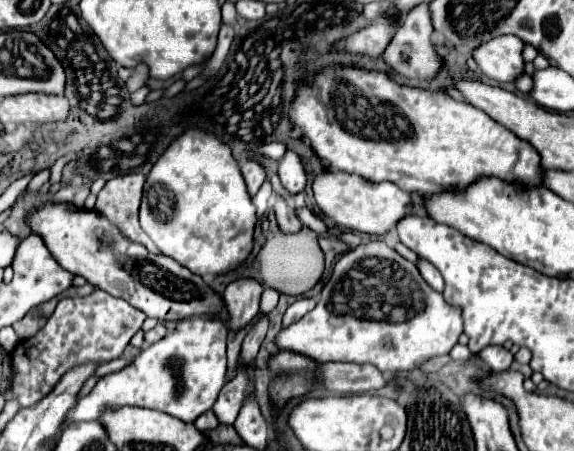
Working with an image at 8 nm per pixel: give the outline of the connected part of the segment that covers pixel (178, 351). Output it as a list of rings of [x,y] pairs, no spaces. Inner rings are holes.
[[[188,317],[182,319],[174,331],[170,331],[158,343],[142,349],[132,365],[118,373],[106,375],[92,389],[90,395],[78,401],[78,407],[70,411],[68,423],[96,421],[104,407],[146,407],[164,411],[184,423],[192,423],[198,415],[208,411],[224,385],[226,371],[226,337],[228,331],[218,319]]]

